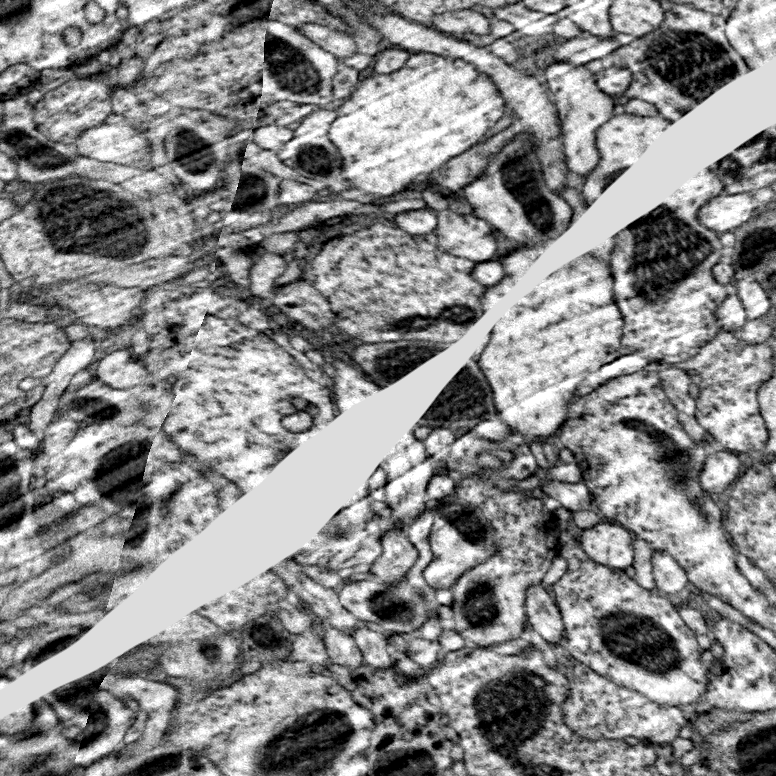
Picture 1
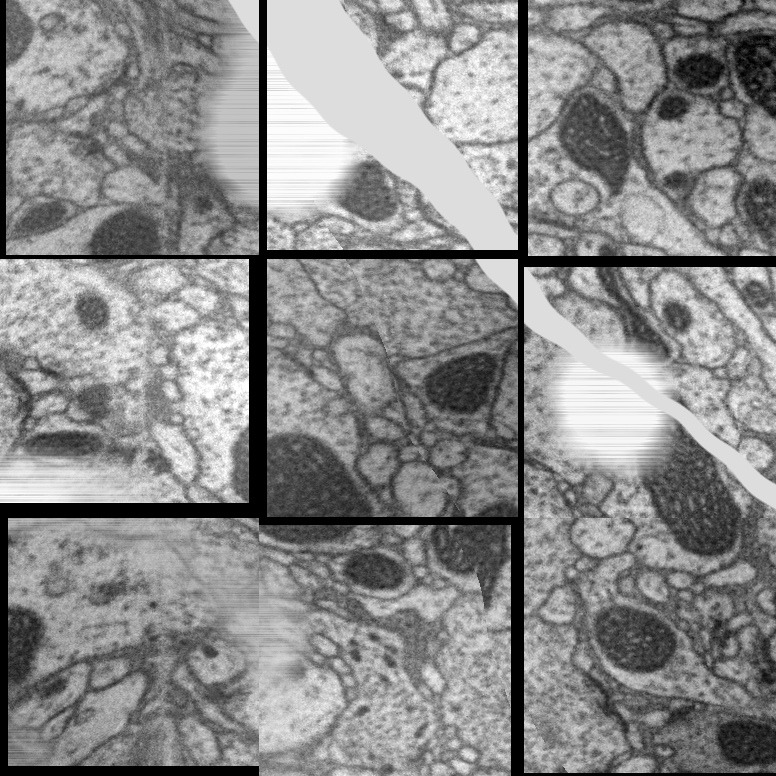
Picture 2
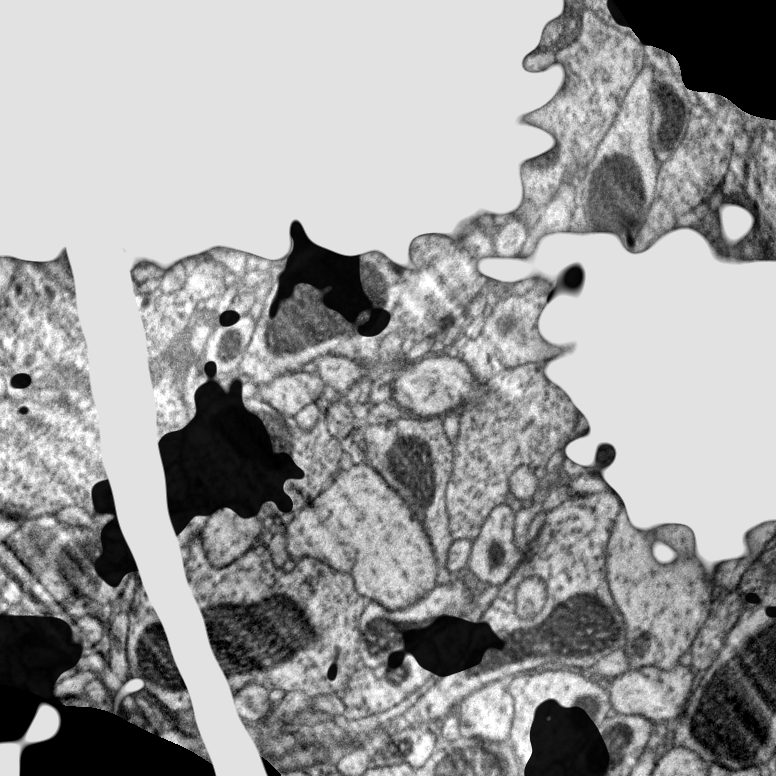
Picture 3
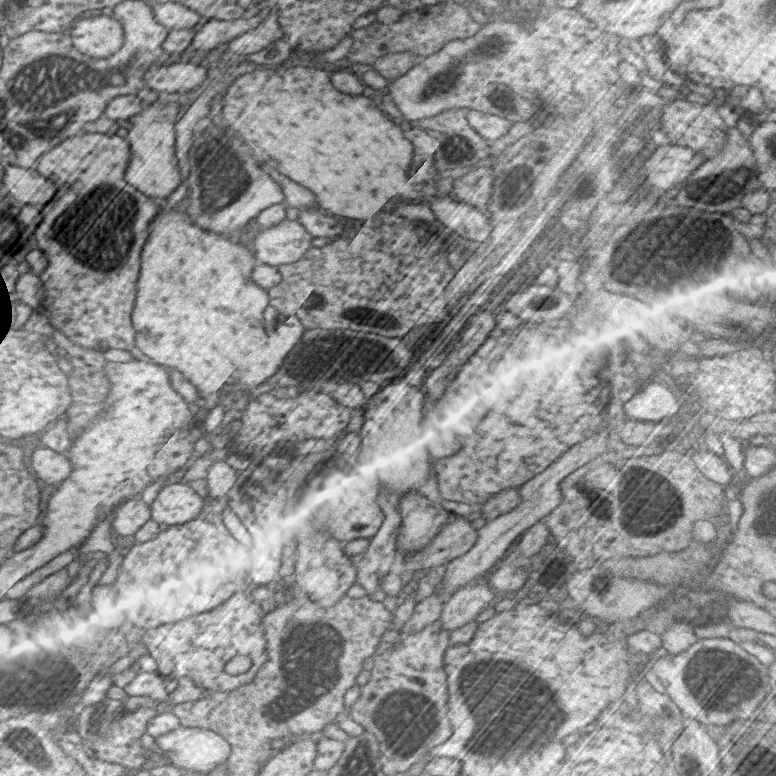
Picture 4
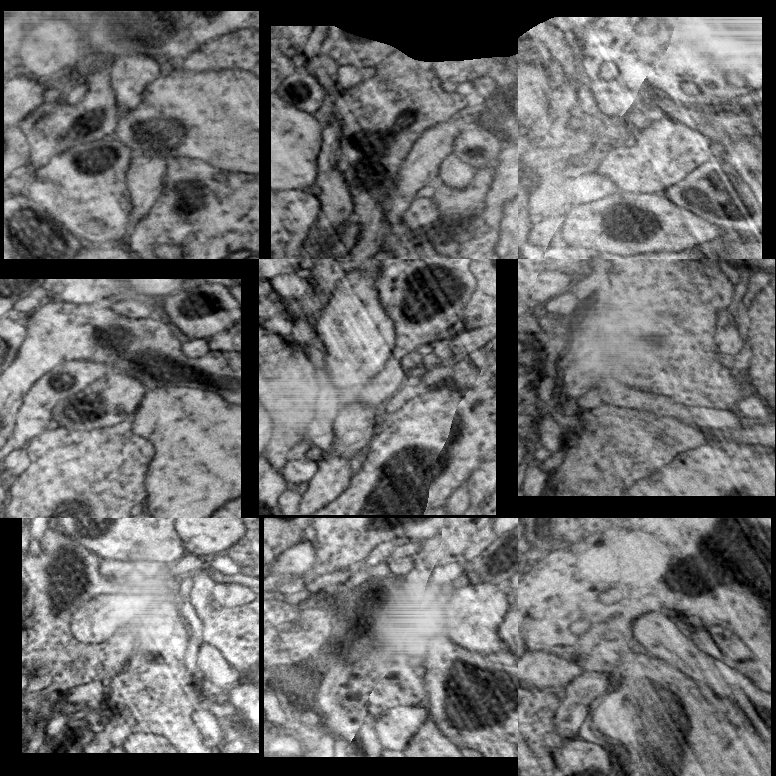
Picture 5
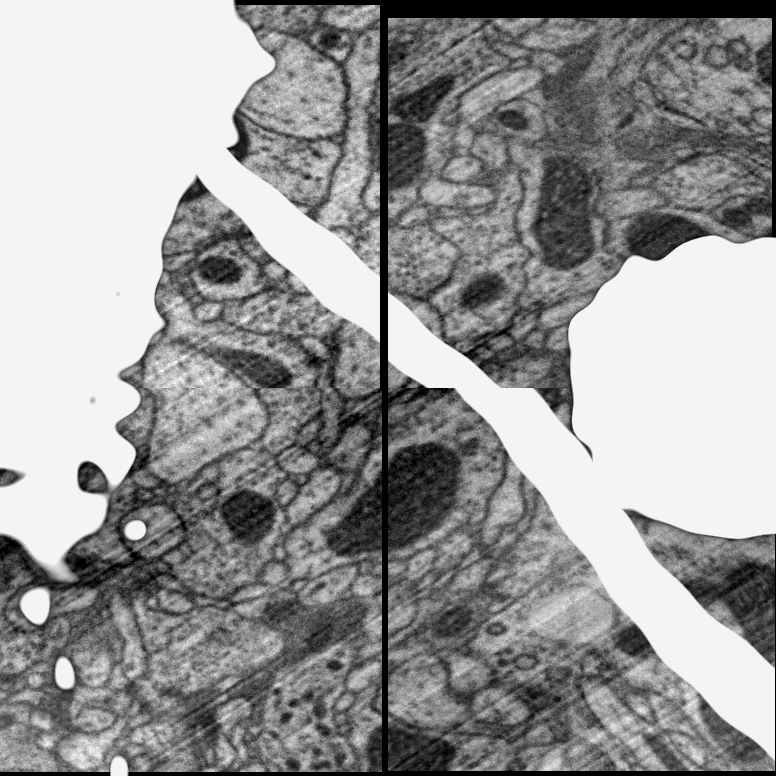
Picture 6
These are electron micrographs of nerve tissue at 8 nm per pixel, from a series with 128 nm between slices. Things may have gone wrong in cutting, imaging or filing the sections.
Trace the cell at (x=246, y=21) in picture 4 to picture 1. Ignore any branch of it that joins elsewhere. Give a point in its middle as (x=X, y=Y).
(x=530, y=23)

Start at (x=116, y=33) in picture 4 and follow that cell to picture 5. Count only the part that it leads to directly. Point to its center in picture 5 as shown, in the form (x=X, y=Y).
(x=49, y=49)

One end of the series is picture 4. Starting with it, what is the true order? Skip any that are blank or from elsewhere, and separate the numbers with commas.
4, 1, 2, 3, 6, 5

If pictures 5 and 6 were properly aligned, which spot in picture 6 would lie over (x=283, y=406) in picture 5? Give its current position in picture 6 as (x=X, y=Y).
(x=283, y=401)

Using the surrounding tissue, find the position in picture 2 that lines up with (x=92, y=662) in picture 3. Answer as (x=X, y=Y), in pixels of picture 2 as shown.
(x=740, y=599)

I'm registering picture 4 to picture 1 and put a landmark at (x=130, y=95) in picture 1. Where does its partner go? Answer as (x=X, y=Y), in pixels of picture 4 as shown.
(x=642, y=120)

